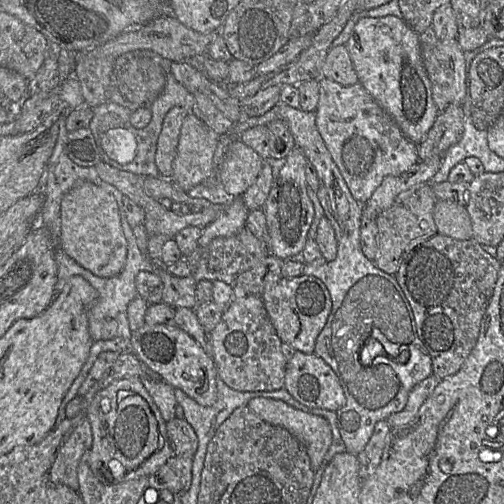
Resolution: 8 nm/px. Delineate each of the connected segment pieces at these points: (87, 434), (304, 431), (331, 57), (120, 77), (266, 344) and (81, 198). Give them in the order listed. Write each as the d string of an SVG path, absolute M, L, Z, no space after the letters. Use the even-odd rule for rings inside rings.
M87 419L83 420L60 447L55 461L48 472L48 481L62 484L78 492L78 466L81 458L93 443L92 428Z
M269 398L251 399L247 407L266 423L285 428L295 436L305 447L313 471L322 466L333 440L326 419Z
M345 45L332 47L325 59L322 76L343 86L352 86L358 82L358 77Z
M150 50L131 51L115 60L108 87L108 101L92 109L94 116L88 127L102 161L139 176L160 178L155 157L164 117L176 106L191 113L194 97L171 73L172 63ZM140 107L150 109L151 120L146 127L137 129L131 124L130 115L131 111Z
M234 286L233 301L211 332L217 376L230 388L241 392L275 391L284 388L287 360L261 296Z
M82 182L64 196L60 217L59 246L70 258L101 278L113 278L121 273L127 261L128 242L113 195L92 182Z

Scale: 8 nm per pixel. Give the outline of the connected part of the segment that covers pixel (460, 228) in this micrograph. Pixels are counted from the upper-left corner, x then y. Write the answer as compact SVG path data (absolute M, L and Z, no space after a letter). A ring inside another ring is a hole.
M439 200L434 207L433 217L437 233L456 240L472 239L471 219L464 205Z

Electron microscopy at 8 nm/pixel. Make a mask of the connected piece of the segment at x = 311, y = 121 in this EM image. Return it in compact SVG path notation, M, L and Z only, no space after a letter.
M279 102L271 110L257 117L244 117L236 122L229 133L230 137L240 139L240 135L256 125L266 125L273 120L287 123L298 147L317 173L319 186L317 198L323 208L324 217L328 219L337 240L337 255L330 262L323 264L305 264L304 276L318 278L326 286L332 308L327 322L318 335L314 354L323 359L338 376L346 397L345 405L336 411L337 424L346 451L357 456L368 443L376 423L386 420L390 415L404 409L410 391L422 380L432 375L431 357L423 351L418 338L416 323L409 302L398 284L395 275L380 270L365 257L360 246L361 219L364 204L355 200L349 188L332 160L325 142L316 126L316 113L305 112Z

